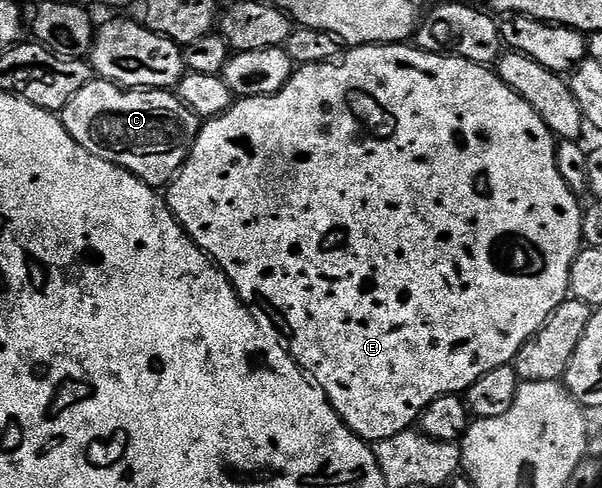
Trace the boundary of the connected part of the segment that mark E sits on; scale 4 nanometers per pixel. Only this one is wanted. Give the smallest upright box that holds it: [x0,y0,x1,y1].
[166,42,584,442]

